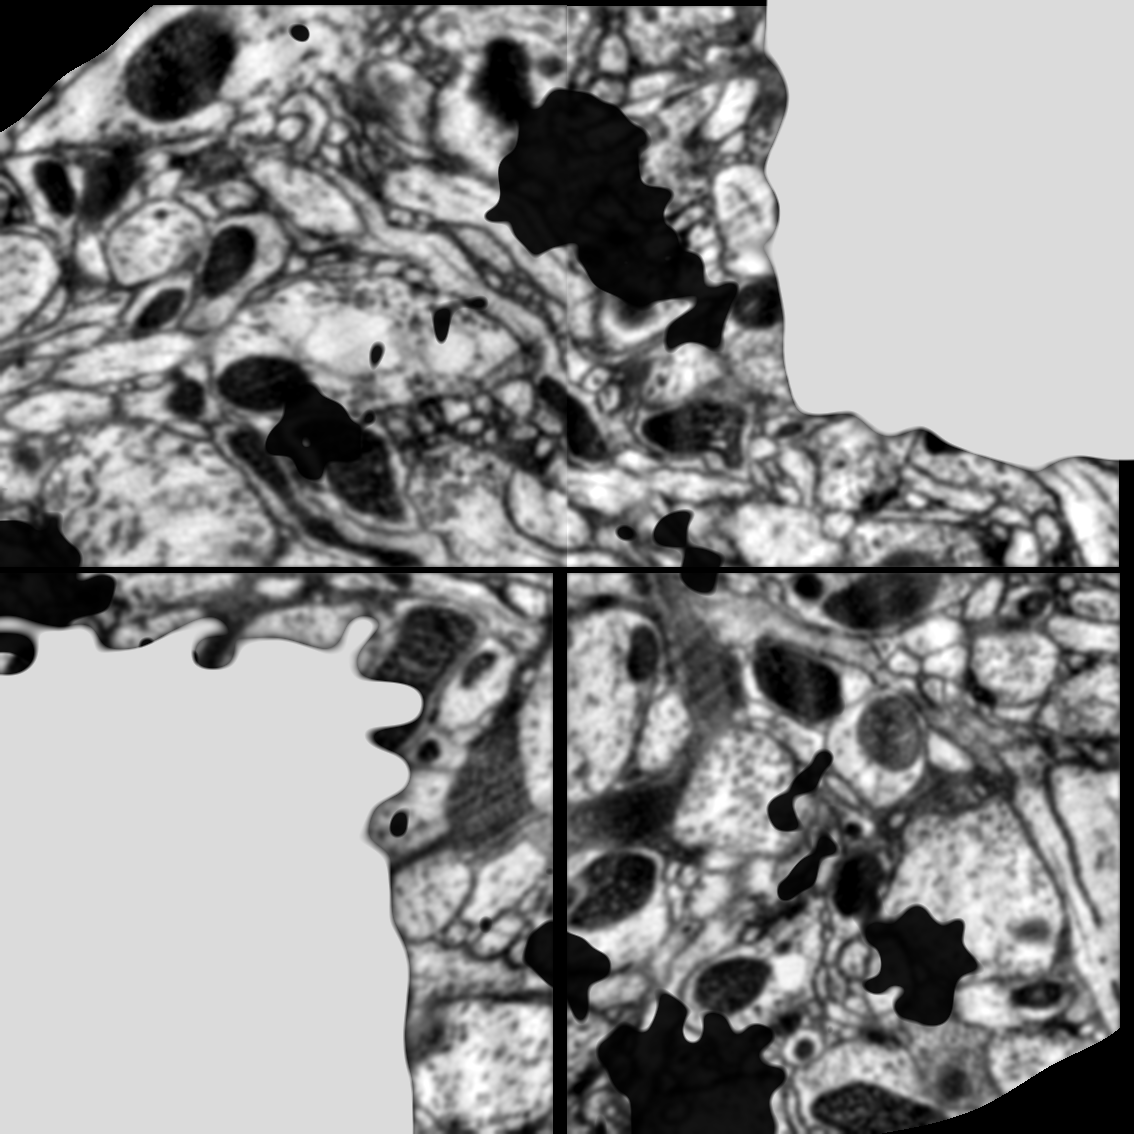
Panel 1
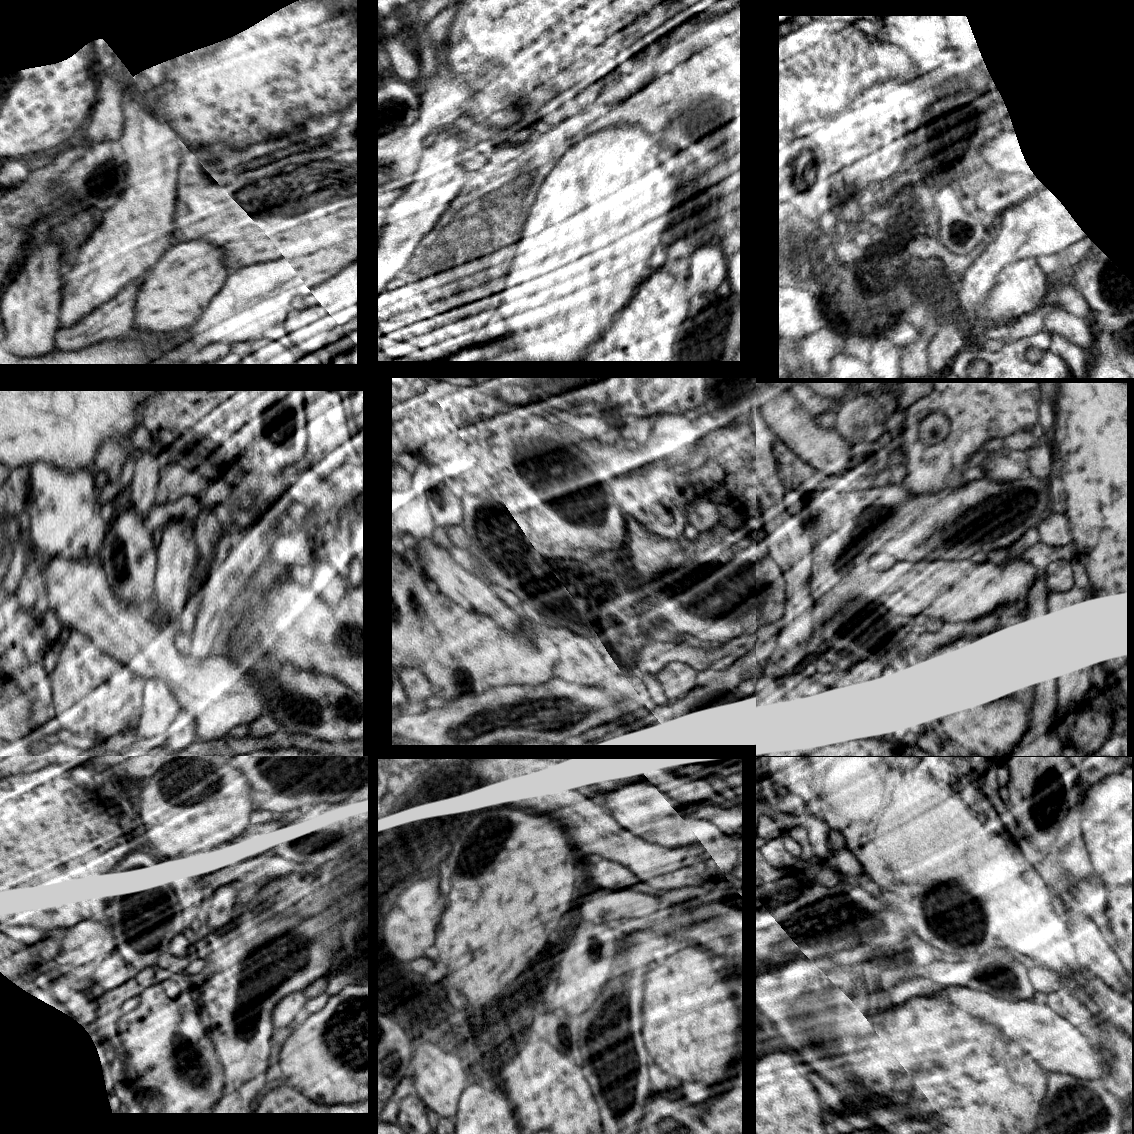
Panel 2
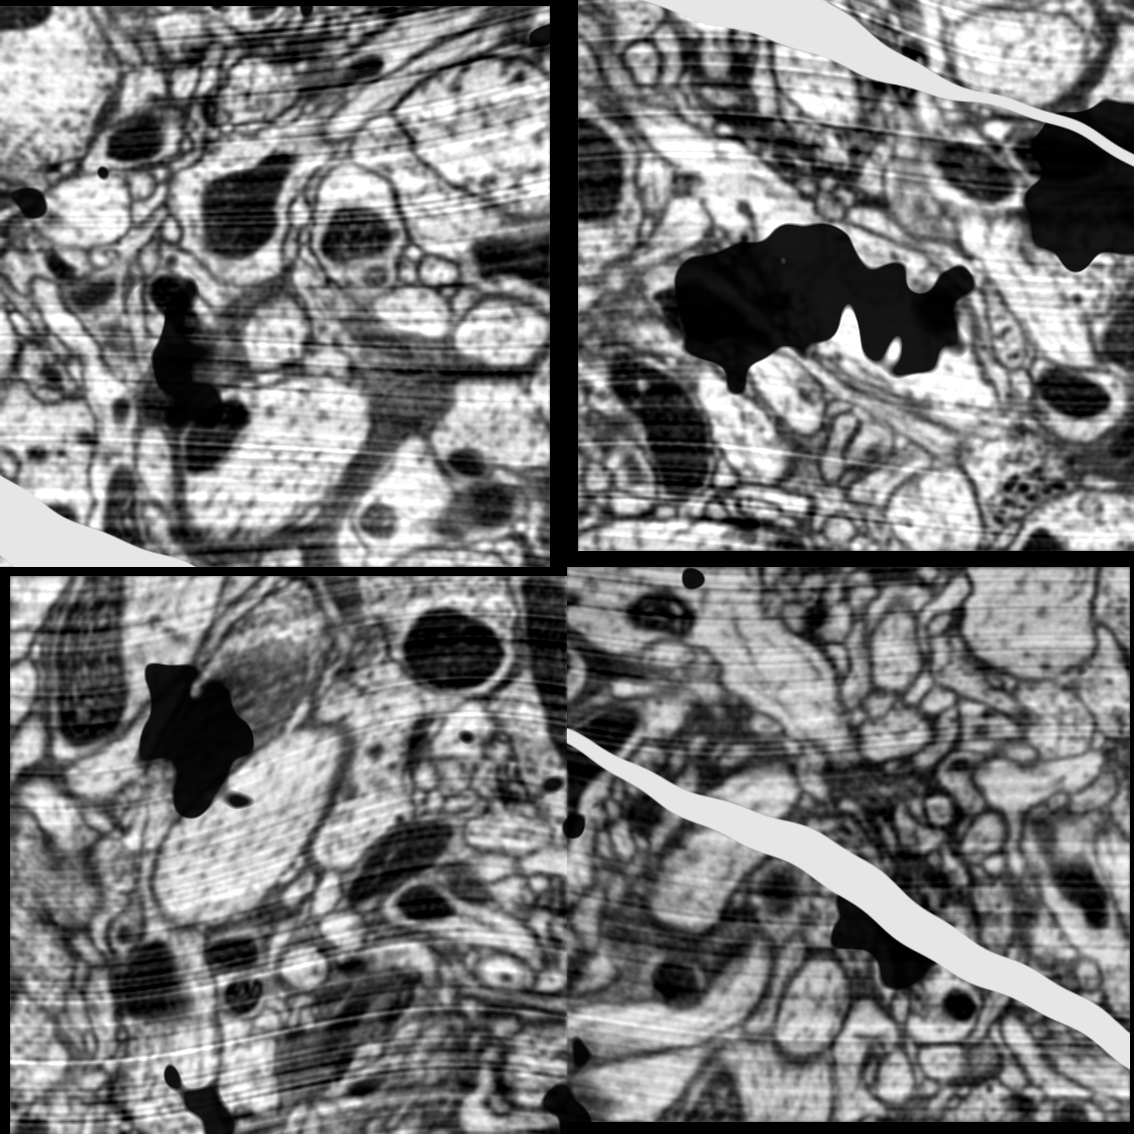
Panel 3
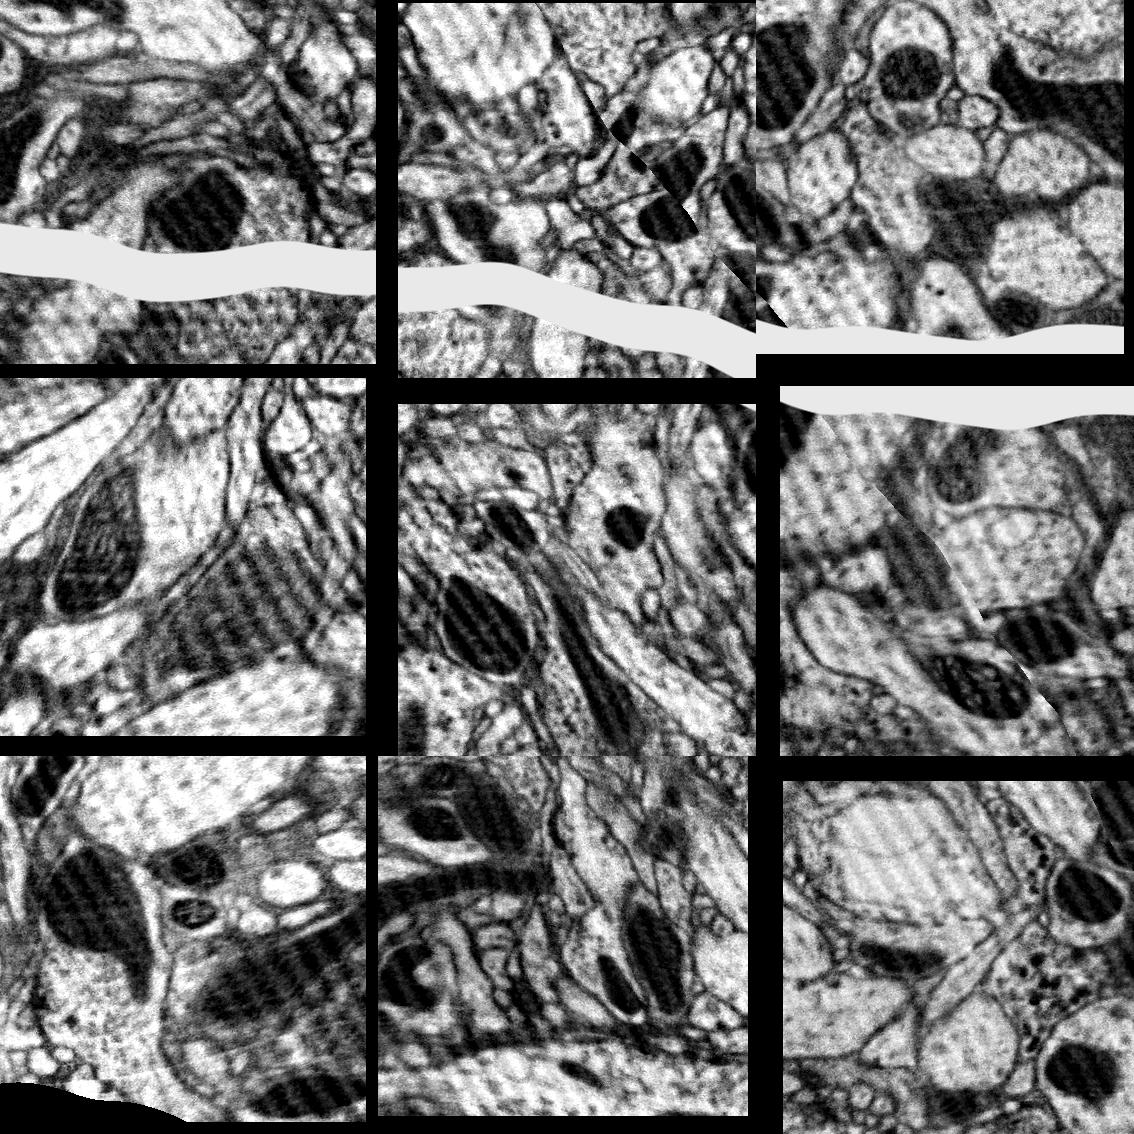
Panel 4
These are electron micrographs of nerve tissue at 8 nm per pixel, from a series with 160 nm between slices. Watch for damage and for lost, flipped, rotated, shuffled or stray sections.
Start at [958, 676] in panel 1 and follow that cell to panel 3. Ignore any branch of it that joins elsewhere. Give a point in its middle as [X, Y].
[1014, 789]

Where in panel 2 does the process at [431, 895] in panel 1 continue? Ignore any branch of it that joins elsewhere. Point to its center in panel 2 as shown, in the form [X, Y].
[487, 1131]

